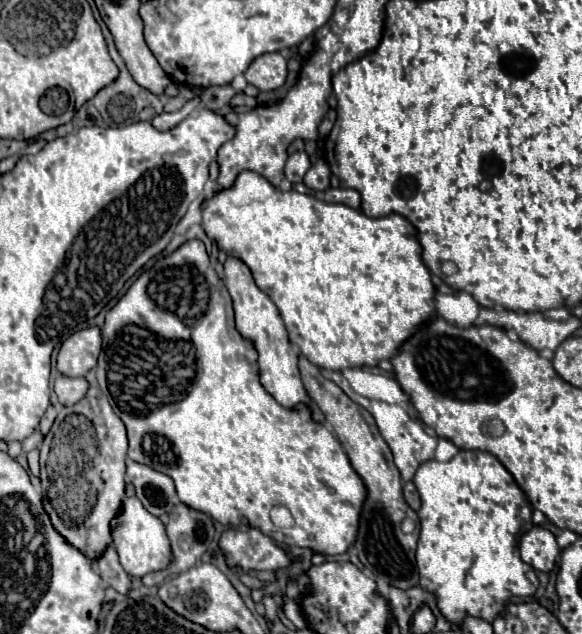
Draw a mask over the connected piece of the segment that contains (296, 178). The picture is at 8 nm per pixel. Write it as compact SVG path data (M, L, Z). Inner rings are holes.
M294 152L294 154L286 160L284 172L286 172L286 178L288 178L292 184L298 184L298 182L302 182L304 174L308 172L308 168L310 168L310 160L308 160L306 152Z

